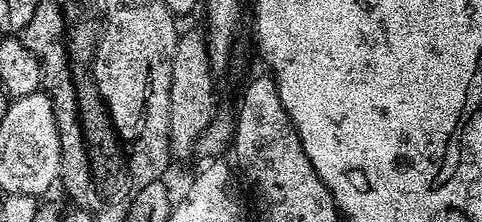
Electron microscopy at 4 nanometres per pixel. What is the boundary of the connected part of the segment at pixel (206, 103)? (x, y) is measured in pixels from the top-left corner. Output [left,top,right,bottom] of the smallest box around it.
[169,31,217,160]

